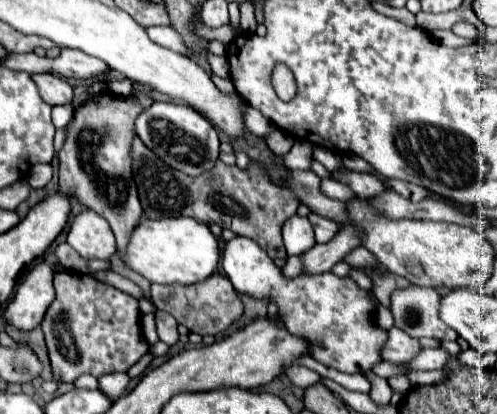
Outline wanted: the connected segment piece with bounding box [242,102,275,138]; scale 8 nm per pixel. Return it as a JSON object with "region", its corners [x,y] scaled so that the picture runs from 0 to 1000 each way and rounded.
{"region":[[[493,246],[487,251],[487,266],[491,266],[495,304],[515,329],[529,333],[553,309],[521,266],[507,261]]]}

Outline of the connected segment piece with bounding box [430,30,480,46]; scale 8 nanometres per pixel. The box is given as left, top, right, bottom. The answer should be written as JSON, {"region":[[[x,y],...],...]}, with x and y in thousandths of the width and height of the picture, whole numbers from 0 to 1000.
{"region":[[[873,72],[865,77],[869,92],[893,111],[938,111],[938,106],[954,106],[954,101],[966,101],[966,97],[942,97],[942,92],[926,92],[918,87],[909,72]]]}

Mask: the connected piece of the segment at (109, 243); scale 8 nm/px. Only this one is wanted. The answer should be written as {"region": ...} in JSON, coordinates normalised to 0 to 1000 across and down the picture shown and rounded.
{"region":[[[165,507],[149,522],[133,585],[169,623],[217,628],[233,609],[229,565],[217,536],[189,507]]]}

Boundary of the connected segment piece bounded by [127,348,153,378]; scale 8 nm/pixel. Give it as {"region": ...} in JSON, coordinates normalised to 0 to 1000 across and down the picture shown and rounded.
{"region":[[[300,841],[298,850],[270,884],[266,884],[256,896],[262,913],[286,906],[286,901],[290,901],[290,896],[294,894],[294,889],[298,886],[298,882],[304,877],[306,870],[308,862],[304,845]]]}

